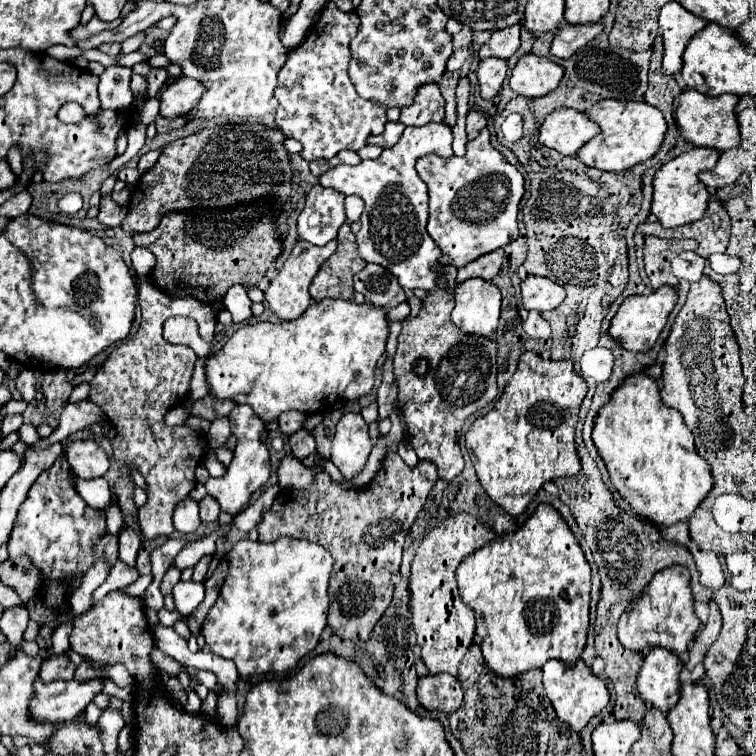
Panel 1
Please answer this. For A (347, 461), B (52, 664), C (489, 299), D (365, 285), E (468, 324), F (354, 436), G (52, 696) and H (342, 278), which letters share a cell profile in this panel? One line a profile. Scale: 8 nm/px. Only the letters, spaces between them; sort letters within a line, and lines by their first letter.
A F
B
C E
D
G
H

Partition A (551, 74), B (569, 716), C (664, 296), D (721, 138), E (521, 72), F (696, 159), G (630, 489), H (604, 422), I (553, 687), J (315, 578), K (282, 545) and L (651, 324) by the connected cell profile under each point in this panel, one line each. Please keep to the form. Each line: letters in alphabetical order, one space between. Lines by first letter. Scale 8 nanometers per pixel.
A E
B I
C L
D
F
G H
J K

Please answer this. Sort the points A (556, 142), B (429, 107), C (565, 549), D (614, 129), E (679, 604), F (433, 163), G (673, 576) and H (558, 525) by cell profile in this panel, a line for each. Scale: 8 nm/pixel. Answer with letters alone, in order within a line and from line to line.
A
B
C H
D
E G
F

